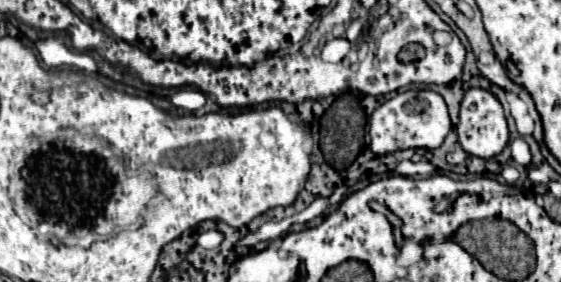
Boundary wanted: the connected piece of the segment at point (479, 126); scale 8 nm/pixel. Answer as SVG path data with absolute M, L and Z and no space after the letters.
M470 88L460 104L460 122L456 126L460 146L478 158L492 158L500 154L508 146L508 124L504 118L502 104L494 94L484 88Z

